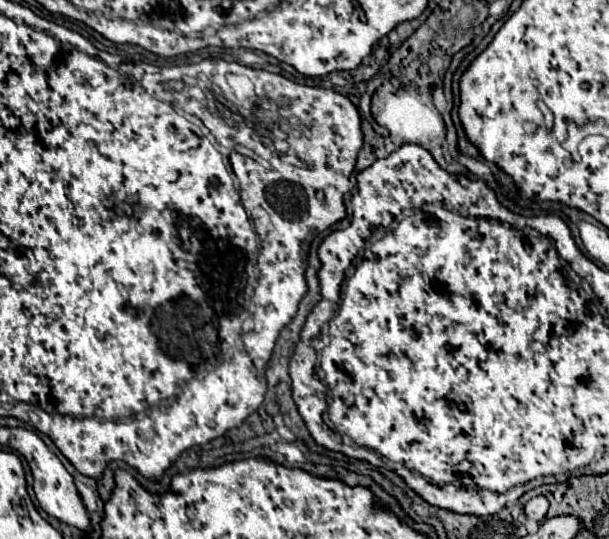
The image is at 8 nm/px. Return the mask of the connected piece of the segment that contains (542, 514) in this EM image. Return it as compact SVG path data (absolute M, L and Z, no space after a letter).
M538 495L534 499L530 499L524 507L524 513L528 519L534 519L534 521L544 521L546 519L546 513L548 513L548 499Z

